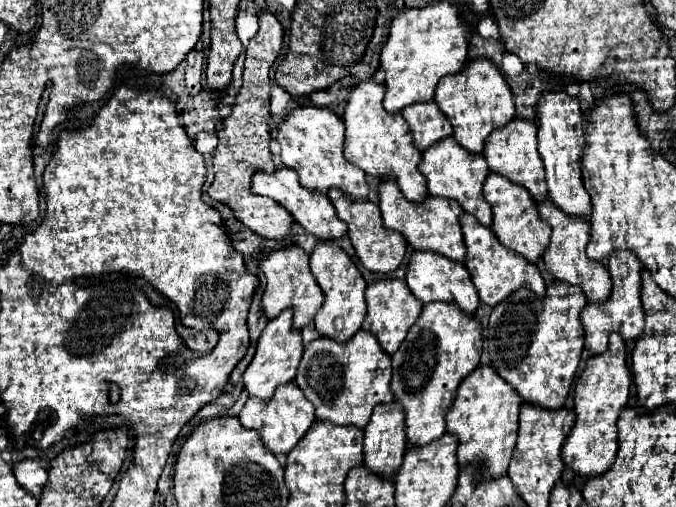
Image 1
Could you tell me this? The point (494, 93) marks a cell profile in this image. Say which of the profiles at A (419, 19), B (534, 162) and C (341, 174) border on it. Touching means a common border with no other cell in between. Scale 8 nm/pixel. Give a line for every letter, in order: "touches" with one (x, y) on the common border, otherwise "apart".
A: touches (447, 75)
B: touches (494, 130)
C: apart

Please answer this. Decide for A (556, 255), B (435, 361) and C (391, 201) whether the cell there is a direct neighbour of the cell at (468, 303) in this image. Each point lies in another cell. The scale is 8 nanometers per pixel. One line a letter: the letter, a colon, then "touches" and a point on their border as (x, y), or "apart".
A: apart
B: touches (451, 303)
C: touches (440, 254)

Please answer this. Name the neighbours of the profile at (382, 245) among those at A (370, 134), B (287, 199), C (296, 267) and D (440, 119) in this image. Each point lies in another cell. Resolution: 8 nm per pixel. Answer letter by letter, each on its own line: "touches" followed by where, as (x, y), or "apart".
A: apart
B: touches (335, 212)
C: apart
D: apart

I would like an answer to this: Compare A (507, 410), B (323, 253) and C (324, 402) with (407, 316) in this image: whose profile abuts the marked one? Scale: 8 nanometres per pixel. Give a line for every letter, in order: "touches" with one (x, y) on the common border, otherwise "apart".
A: apart
B: touches (366, 306)
C: touches (377, 341)

